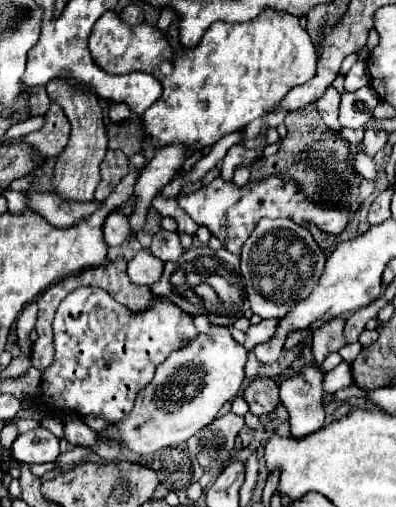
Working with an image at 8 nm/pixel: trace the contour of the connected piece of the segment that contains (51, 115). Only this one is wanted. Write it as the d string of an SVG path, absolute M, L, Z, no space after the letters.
M52 103L48 113L44 115L44 127L16 141L26 141L34 145L44 157L56 157L64 151L64 147L68 145L68 139L70 139L70 123L64 111L56 103Z

